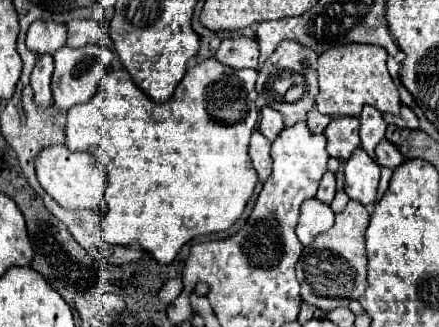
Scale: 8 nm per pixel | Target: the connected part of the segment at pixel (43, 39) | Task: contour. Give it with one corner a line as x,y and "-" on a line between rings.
34,21
26,33
26,45
34,53
54,53
66,43
66,25
56,21

